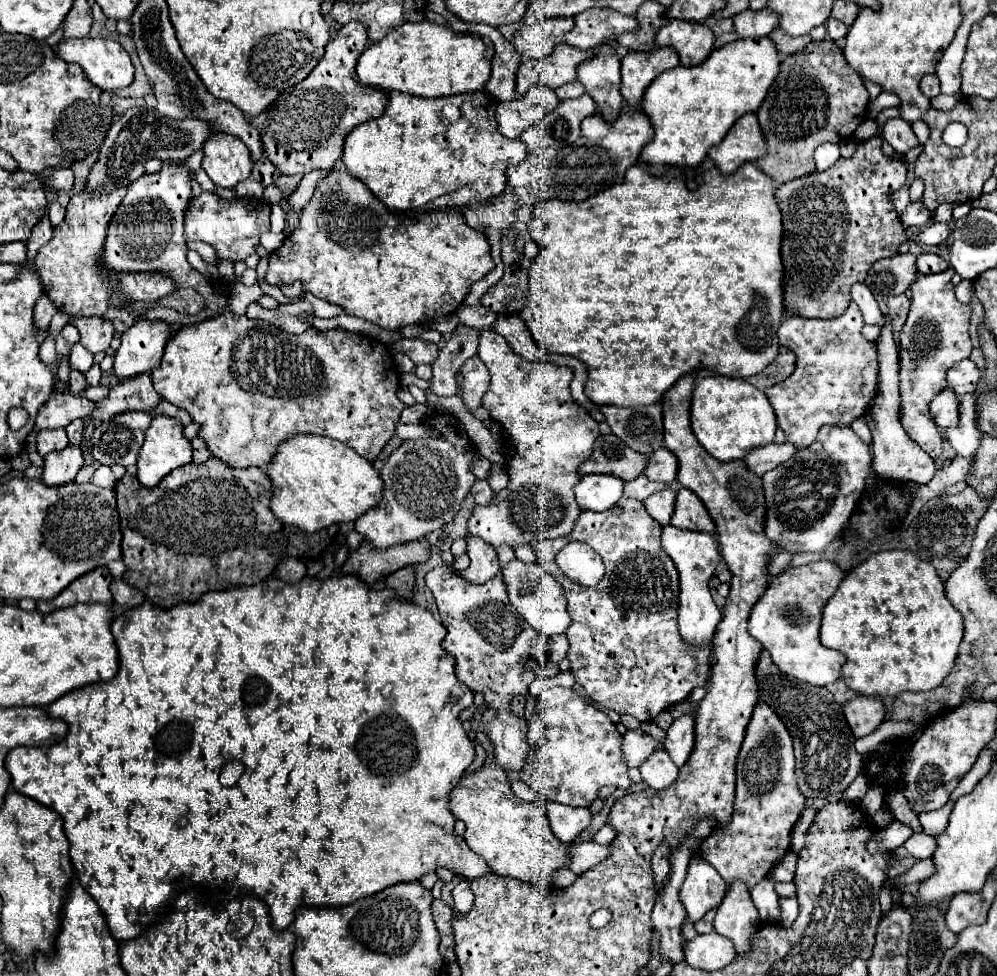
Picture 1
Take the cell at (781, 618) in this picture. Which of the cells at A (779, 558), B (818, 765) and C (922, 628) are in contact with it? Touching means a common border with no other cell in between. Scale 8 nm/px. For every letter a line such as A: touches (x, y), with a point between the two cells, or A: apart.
A: touches (780, 574)
B: touches (790, 675)
C: touches (820, 626)

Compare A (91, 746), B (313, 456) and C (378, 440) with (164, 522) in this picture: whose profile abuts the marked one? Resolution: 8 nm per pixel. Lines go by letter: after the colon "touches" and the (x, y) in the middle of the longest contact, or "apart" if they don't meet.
A: touches (205, 593)
B: touches (272, 510)
C: touches (237, 467)

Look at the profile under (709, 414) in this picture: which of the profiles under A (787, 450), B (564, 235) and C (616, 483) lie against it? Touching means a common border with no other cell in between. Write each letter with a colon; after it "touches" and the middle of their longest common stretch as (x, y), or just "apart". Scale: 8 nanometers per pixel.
A: touches (757, 447)
B: touches (733, 377)
C: apart

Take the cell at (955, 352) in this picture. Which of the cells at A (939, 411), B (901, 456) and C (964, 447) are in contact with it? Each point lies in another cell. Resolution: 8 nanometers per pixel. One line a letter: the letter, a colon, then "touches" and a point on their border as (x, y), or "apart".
A: touches (930, 404)
B: touches (898, 413)
C: touches (944, 436)

